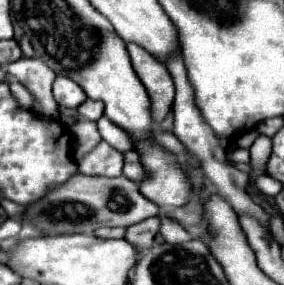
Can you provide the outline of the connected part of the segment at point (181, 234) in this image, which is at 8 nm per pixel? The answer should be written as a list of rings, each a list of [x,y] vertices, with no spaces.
[[[160,215],[160,235],[164,237],[164,241],[168,243],[184,243],[184,241],[190,241],[190,233],[174,219],[166,217],[166,215]]]

